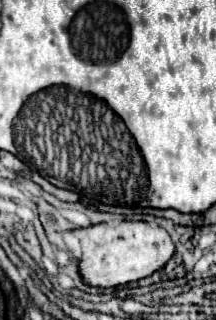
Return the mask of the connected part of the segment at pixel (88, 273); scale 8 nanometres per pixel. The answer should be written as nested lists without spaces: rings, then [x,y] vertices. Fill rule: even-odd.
[[[123,220],[117,226],[111,224],[93,224],[87,228],[71,230],[73,236],[81,242],[81,258],[79,258],[79,274],[85,284],[95,288],[121,286],[127,282],[135,282],[151,276],[155,270],[163,268],[167,260],[175,252],[175,244],[165,228],[153,226],[147,222],[127,222]]]

